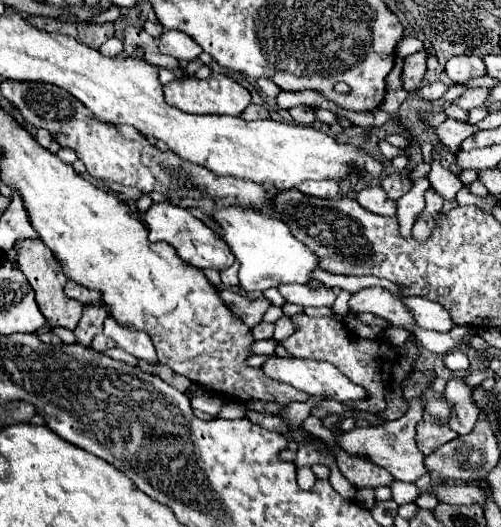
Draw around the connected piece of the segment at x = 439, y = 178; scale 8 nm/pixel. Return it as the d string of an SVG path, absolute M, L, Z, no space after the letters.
M439 150L432 153L431 170L428 175L431 187L433 187L445 200L455 200L457 192L462 188L459 177L440 163Z

